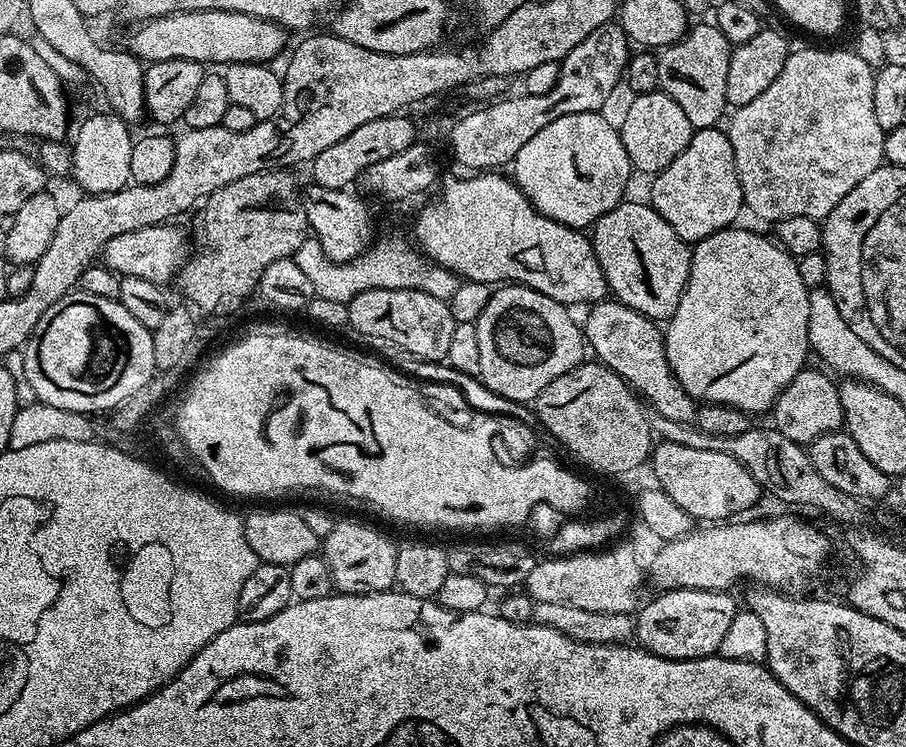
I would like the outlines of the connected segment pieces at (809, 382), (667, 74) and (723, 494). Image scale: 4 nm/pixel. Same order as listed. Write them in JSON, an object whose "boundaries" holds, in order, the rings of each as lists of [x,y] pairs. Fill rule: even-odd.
{"boundaries":[[[[804,367],[794,382],[782,390],[782,394],[777,398],[776,403],[770,409],[770,416],[773,416],[774,427],[790,442],[798,442],[805,446],[813,444],[822,434],[841,431],[844,423],[844,411],[840,401],[840,390],[837,381],[824,370],[814,370]]],[[[715,23],[689,27],[676,44],[659,49],[658,62],[659,91],[665,92],[690,118],[693,129],[715,128],[725,119],[724,108],[729,107],[726,98],[726,73],[730,71],[730,54],[733,44],[726,34],[718,30]]],[[[661,440],[652,449],[651,464],[659,489],[696,522],[724,522],[739,517],[739,512],[754,507],[762,495],[762,487],[750,470],[738,458],[718,450],[698,450]]]]}

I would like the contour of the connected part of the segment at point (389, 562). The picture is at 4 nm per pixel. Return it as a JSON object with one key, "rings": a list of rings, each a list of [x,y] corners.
{"rings":[[[336,520],[334,530],[322,540],[322,555],[332,575],[332,587],[337,593],[374,594],[389,591],[396,582],[395,544],[384,532],[363,524],[360,520]]]}

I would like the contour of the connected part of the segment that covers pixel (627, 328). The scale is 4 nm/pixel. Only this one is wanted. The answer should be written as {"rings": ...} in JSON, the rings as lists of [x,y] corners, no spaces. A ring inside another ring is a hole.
{"rings":[[[605,298],[587,309],[582,331],[587,347],[597,361],[623,378],[633,392],[639,394],[654,410],[678,423],[691,424],[696,419],[697,401],[688,397],[678,382],[664,349],[664,332],[657,321],[630,310],[615,298]]]}

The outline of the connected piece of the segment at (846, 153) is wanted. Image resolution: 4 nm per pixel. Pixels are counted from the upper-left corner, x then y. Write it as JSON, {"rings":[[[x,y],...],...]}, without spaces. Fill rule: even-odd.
{"rings":[[[800,48],[797,52],[796,49],[789,51],[786,66],[782,66],[782,74],[778,74],[778,78],[774,78],[774,82],[770,82],[770,86],[766,86],[766,90],[762,90],[762,94],[754,98],[754,102],[735,109],[731,116],[727,121],[729,124],[726,124],[726,131],[730,138],[730,146],[734,146],[734,162],[742,186],[744,206],[760,220],[779,222],[790,216],[801,216],[817,222],[823,221],[824,217],[830,214],[830,210],[834,210],[834,206],[838,206],[838,202],[842,202],[842,198],[846,198],[846,194],[850,194],[850,190],[854,190],[854,186],[862,182],[862,178],[874,174],[874,170],[878,170],[885,163],[886,134],[882,126],[878,126],[878,117],[874,114],[874,68],[867,65],[855,50],[843,52],[840,48]]]}

